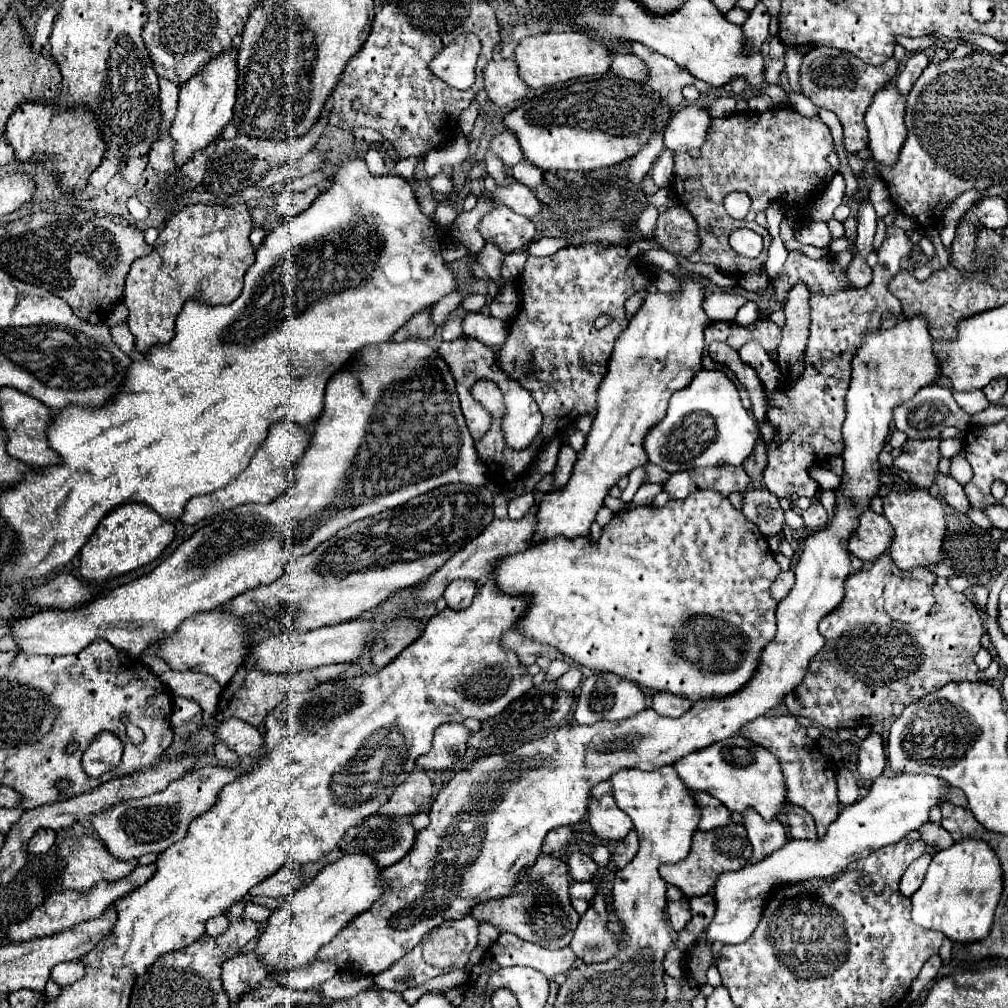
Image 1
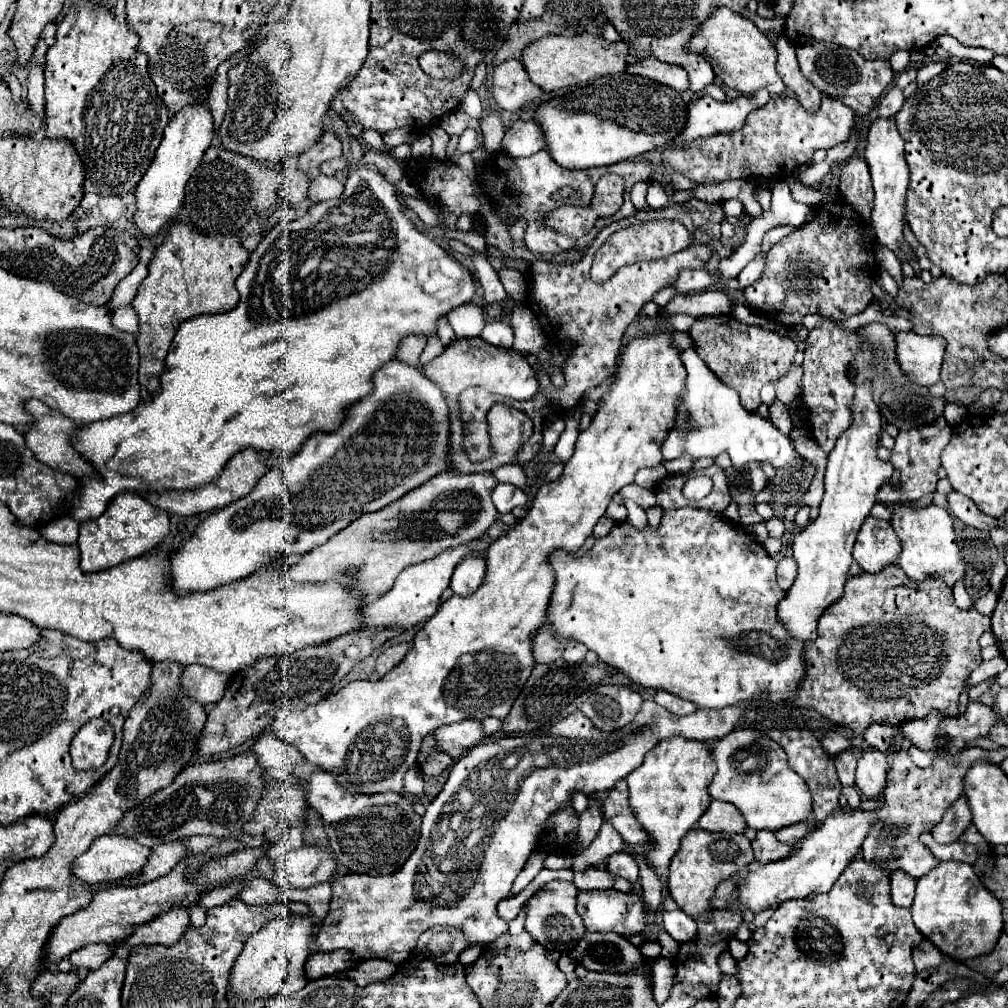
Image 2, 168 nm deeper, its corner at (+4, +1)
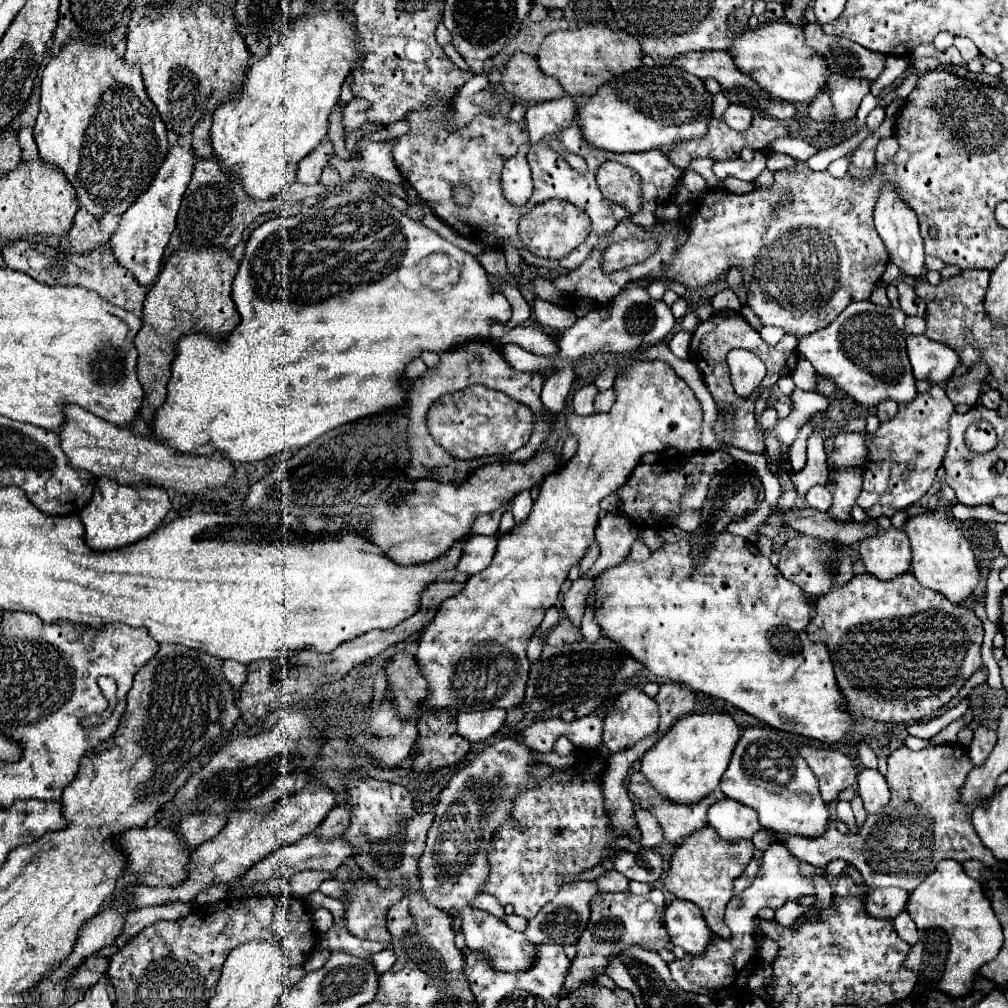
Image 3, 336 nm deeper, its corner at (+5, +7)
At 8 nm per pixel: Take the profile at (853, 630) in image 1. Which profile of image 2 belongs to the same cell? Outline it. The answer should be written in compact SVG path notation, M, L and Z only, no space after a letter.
M889 564L877 574L863 572L847 580L843 598L819 618L819 638L805 644L805 678L793 692L791 706L811 708L835 726L849 728L855 734L861 734L873 722L899 726L925 716L929 708L957 712L959 694L971 672L981 664L979 638L991 630L991 620L973 606L969 610L957 608L953 588L939 578L923 582L907 578L905 584L897 584L897 580L905 580L905 572L897 564Z

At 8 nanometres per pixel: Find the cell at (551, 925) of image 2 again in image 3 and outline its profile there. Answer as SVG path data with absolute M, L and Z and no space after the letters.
M570 882L560 888L556 894L556 900L546 904L528 924L526 934L528 940L534 944L544 944L544 942L556 942L556 944L576 944L582 932L586 930L586 924L590 920L590 902L600 894L600 888L596 882Z

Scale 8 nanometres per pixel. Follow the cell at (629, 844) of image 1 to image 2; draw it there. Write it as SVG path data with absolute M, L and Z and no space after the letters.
M617 852L617 854L609 856L607 858L607 868L609 868L611 874L619 874L619 876L627 878L631 884L635 884L637 878L639 878L637 860L629 852Z

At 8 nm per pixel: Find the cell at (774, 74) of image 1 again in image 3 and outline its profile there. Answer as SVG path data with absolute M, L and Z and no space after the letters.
M732 104L726 112L724 112L724 122L734 128L734 130L748 130L752 124L752 112L742 106L742 104Z

